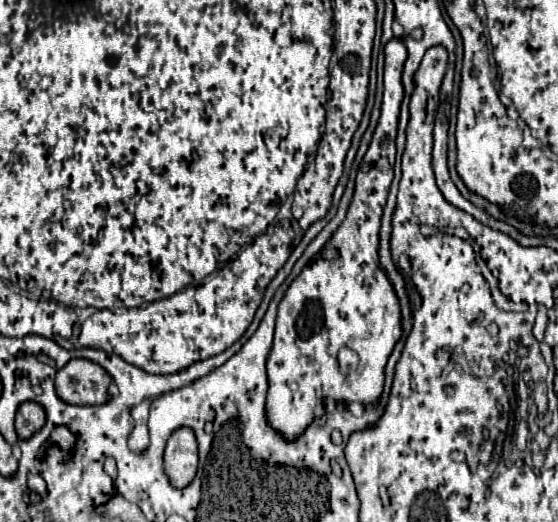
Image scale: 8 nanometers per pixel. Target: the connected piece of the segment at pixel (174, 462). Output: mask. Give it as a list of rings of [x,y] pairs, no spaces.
[[[189,427],[177,429],[165,447],[165,475],[177,489],[187,487],[197,473],[197,441]]]

